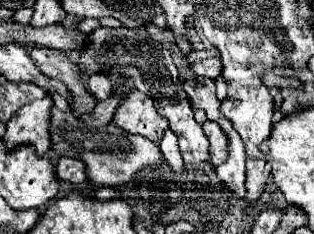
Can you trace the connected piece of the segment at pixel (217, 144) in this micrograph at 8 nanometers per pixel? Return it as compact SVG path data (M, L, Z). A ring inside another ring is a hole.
M205 121L203 131L209 139L209 153L211 153L211 163L221 165L227 159L227 137L221 131L221 127L215 121Z

